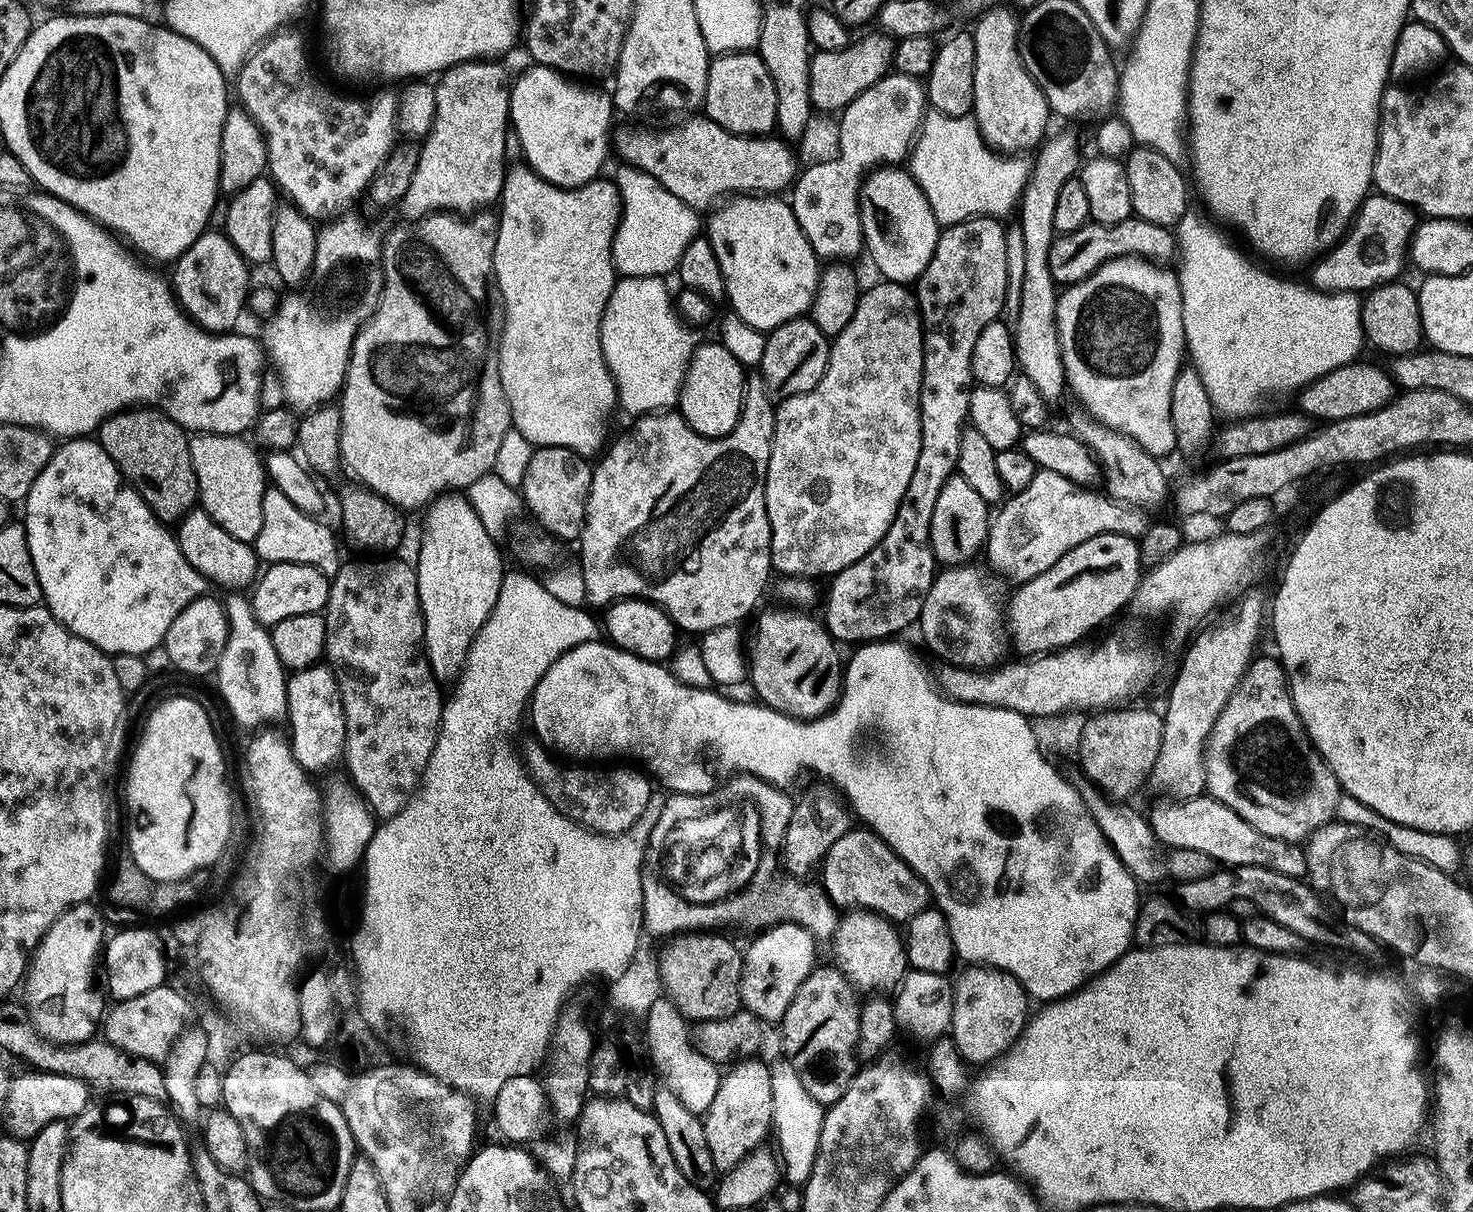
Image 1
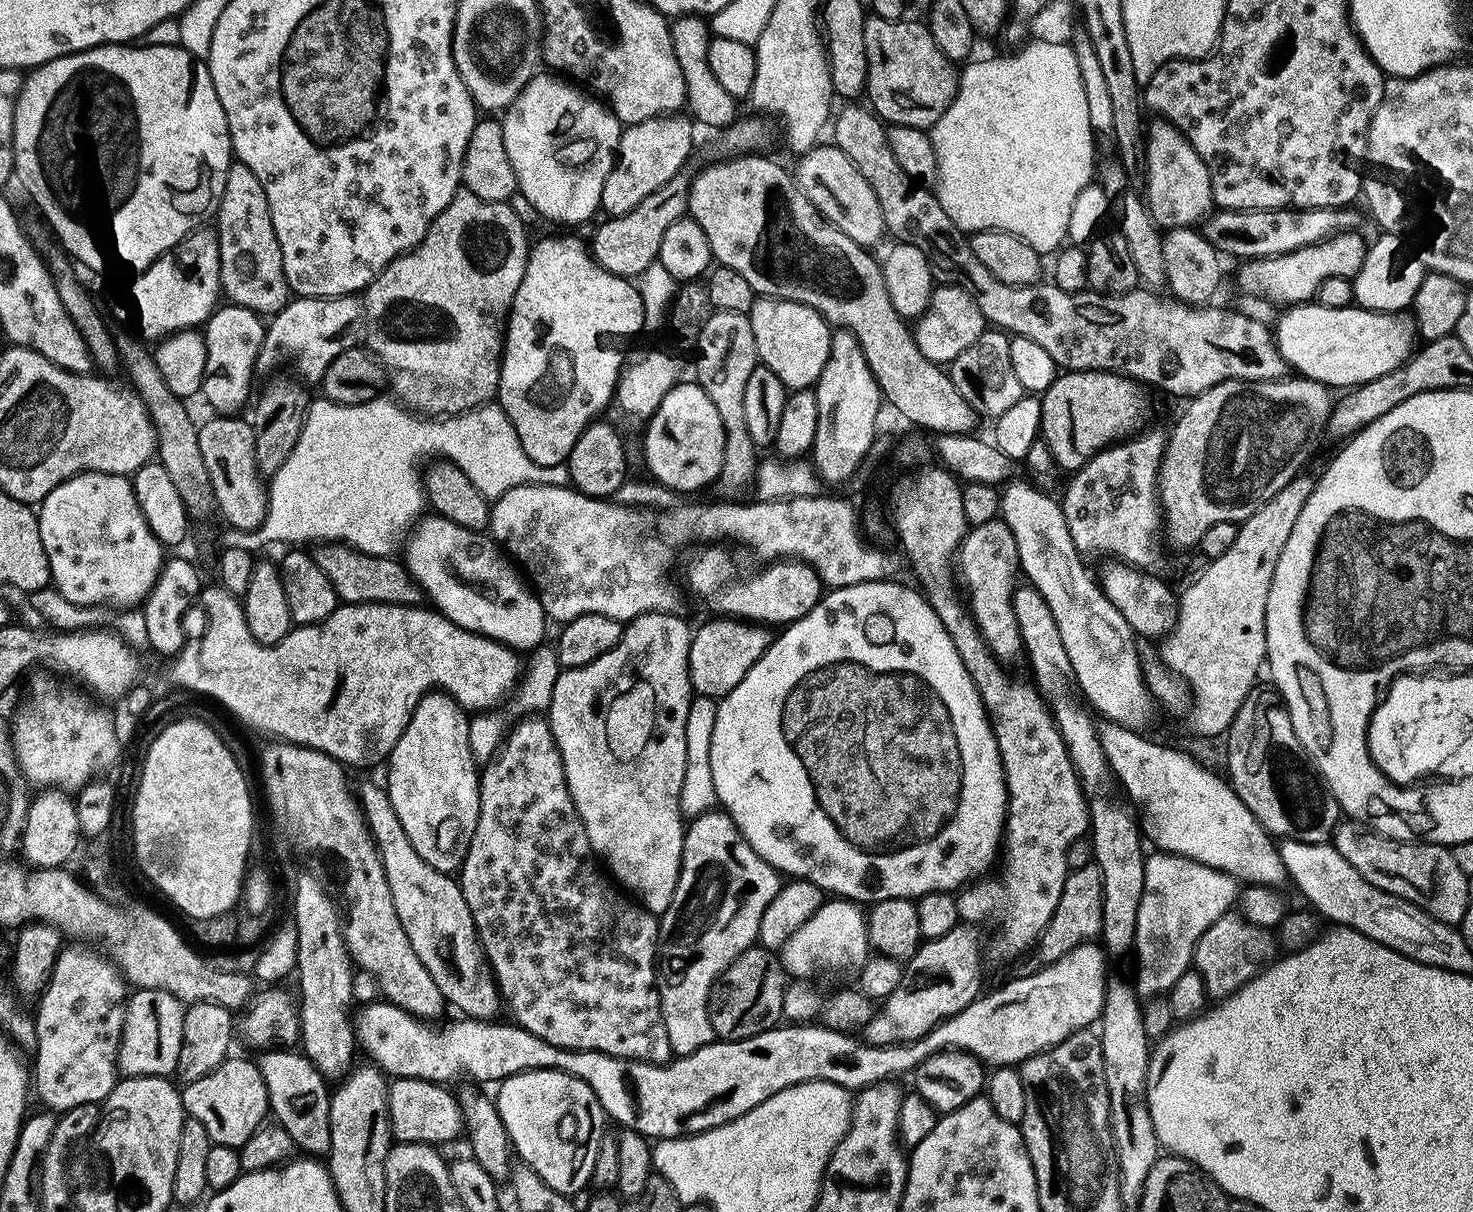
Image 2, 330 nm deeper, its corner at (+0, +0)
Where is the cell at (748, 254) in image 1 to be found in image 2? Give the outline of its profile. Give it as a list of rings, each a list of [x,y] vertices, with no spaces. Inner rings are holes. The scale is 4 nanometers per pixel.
[[[757,298],[751,312],[747,313],[747,317],[754,330],[754,342],[756,343],[756,355],[759,363],[764,364],[770,370],[774,370],[774,374],[778,374],[778,378],[783,382],[785,389],[812,388],[819,380],[830,354],[833,329],[828,321],[822,319],[810,306],[771,298]]]

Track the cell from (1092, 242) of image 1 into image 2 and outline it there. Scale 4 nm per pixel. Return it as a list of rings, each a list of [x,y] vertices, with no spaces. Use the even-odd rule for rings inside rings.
[[[1356,230],[1338,232],[1317,244],[1302,246],[1298,250],[1281,256],[1268,256],[1264,260],[1241,263],[1240,273],[1236,276],[1236,284],[1246,295],[1261,296],[1272,304],[1280,304],[1279,306],[1291,306],[1311,301],[1316,295],[1318,286],[1326,282],[1326,278],[1355,277],[1368,253],[1368,244],[1359,236],[1360,234]]]

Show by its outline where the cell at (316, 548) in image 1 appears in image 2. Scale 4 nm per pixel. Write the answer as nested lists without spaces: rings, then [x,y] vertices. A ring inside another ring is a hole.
[[[324,542],[315,549],[316,564],[330,578],[337,597],[345,604],[414,604],[419,605],[422,593],[416,579],[409,575],[399,559],[392,556],[371,556],[348,544]]]

